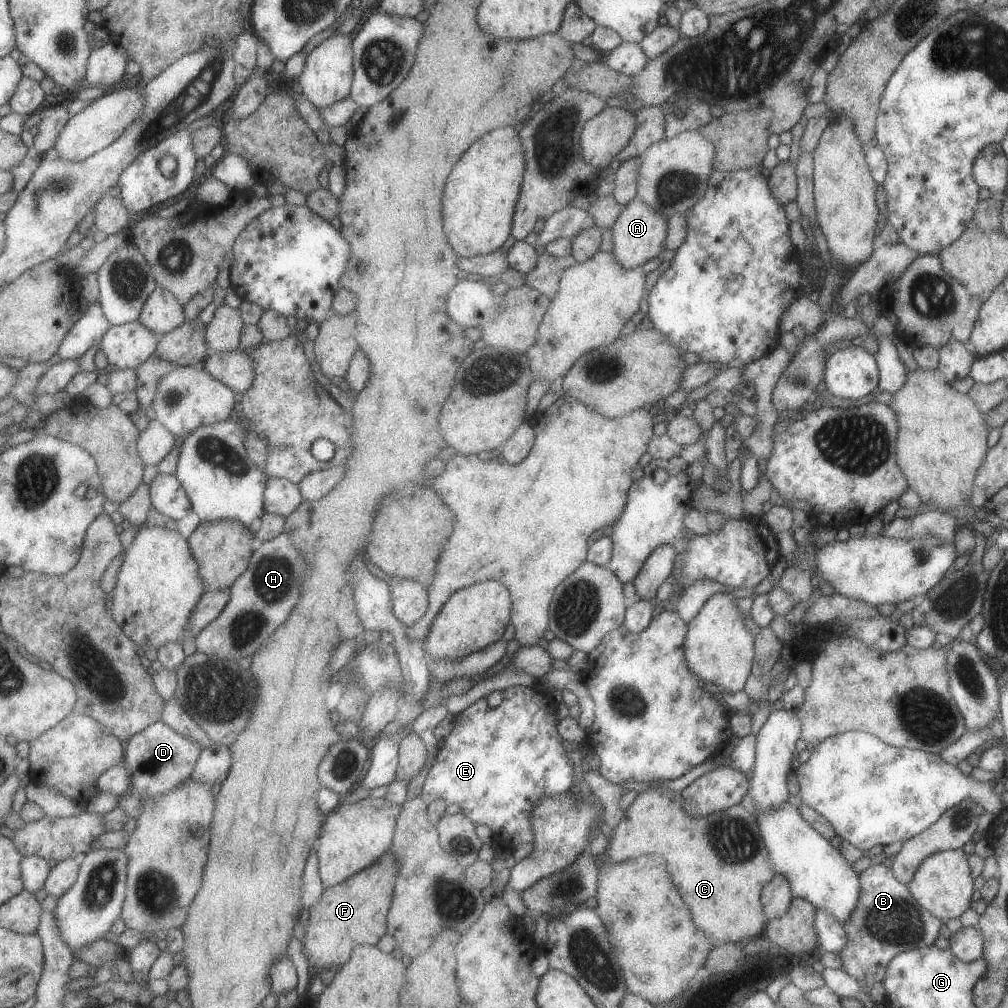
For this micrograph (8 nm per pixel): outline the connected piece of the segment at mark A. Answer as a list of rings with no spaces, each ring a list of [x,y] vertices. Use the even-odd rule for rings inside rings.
[[[637,196],[630,200],[623,206],[617,220],[610,228],[614,259],[623,268],[630,269],[642,266],[644,262],[657,257],[657,254],[665,250],[665,235],[668,233],[667,221],[663,213],[655,212]]]

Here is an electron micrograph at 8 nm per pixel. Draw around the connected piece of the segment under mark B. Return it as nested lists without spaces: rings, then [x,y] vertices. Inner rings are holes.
[[[888,863],[870,864],[857,875],[857,878],[859,881],[859,896],[853,912],[850,912],[849,918],[842,926],[845,929],[846,941],[837,956],[841,961],[840,968],[857,981],[864,993],[868,993],[873,984],[882,982],[889,961],[894,956],[905,951],[932,945],[939,936],[939,926],[942,922],[917,904],[907,885],[895,878]]]

